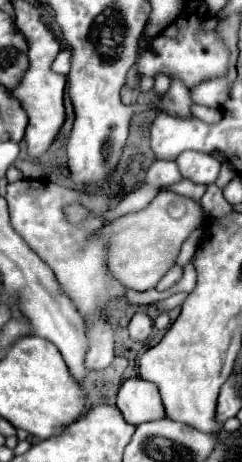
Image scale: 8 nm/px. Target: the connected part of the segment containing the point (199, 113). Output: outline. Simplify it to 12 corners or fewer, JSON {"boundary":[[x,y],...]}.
{"boundary":[[193,104],[194,116],[209,124],[222,118],[219,108]]}

